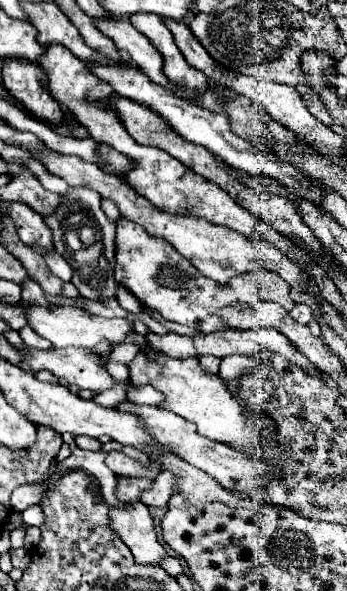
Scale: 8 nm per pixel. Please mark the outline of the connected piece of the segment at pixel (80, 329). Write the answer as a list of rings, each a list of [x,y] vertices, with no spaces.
[[[19,301],[21,311],[27,317],[27,325],[41,337],[49,339],[53,347],[83,347],[83,349],[93,349],[99,341],[107,339],[111,347],[119,345],[125,335],[131,331],[131,325],[125,319],[105,319],[105,317],[95,317],[87,313],[85,309],[71,307],[71,305],[37,305],[31,301]]]

